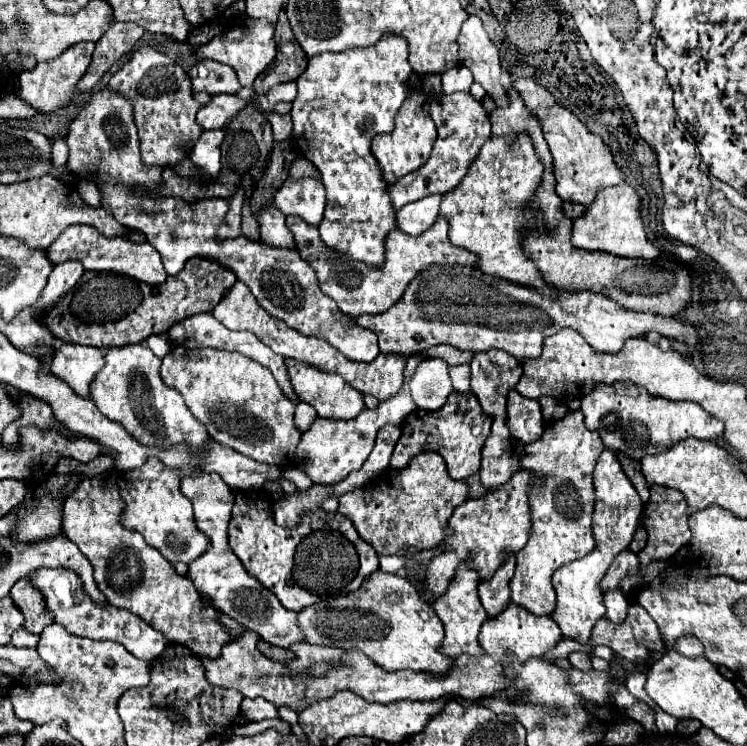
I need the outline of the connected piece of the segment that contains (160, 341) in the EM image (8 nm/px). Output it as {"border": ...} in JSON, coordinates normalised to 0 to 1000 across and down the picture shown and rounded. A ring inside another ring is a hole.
{"border":[[[205,449],[197,454],[197,465],[213,479],[218,481],[224,473],[226,473],[226,460],[224,460],[224,452],[221,449]]]}

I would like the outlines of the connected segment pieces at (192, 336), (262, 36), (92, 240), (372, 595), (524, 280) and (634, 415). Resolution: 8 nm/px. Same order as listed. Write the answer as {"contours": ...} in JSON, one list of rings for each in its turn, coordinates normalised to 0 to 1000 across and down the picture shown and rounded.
{"contours":[[[[266,420],[266,422],[250,425],[248,430],[240,430],[237,436],[232,436],[229,444],[226,444],[226,452],[229,452],[234,460],[240,460],[240,462],[245,462],[245,465],[253,465],[253,468],[285,465],[285,468],[299,468],[299,471],[317,471],[317,473],[323,473],[323,476],[328,476],[328,479],[333,479],[333,481],[339,481],[339,484],[355,489],[355,492],[365,500],[368,511],[379,519],[379,524],[384,527],[384,532],[390,532],[390,535],[398,540],[398,532],[395,532],[395,527],[392,527],[392,521],[390,521],[390,516],[387,516],[384,492],[382,492],[382,487],[379,487],[379,479],[371,476],[371,473],[365,473],[352,457],[344,457],[344,452],[341,452],[339,446],[333,446],[333,444],[309,444],[309,441],[301,441],[282,420]]],[[[344,28],[344,34],[339,34],[339,36],[315,31],[307,39],[301,39],[299,44],[288,47],[277,60],[264,63],[261,76],[264,79],[285,79],[285,82],[312,90],[323,117],[336,117],[341,103],[349,101],[357,92],[357,87],[365,82],[365,76],[371,74],[371,58],[368,58],[365,42],[368,42],[368,36],[363,31],[352,31],[352,28]]],[[[95,302],[60,334],[60,339],[71,355],[87,350],[106,350],[114,358],[114,363],[151,363],[151,366],[173,369],[199,382],[216,382],[224,374],[216,345],[210,334],[205,334],[199,326],[183,328],[162,318],[141,318],[122,302]]],[[[507,763],[478,792],[440,803],[427,814],[408,814],[398,822],[398,832],[411,862],[462,873],[481,870],[515,899],[550,897],[596,905],[606,891],[604,881],[593,881],[585,873],[593,859],[593,838],[585,822],[561,803],[558,790],[539,771],[523,771]]],[[[695,181],[687,189],[687,186],[679,186],[679,184],[659,182],[641,200],[639,210],[628,221],[628,229],[614,243],[614,248],[606,251],[598,259],[590,259],[588,291],[598,294],[598,299],[601,299],[601,323],[612,331],[620,331],[620,334],[636,339],[641,345],[639,358],[647,366],[668,371],[668,374],[679,374],[679,377],[687,377],[687,379],[695,379],[695,382],[703,382],[703,385],[714,385],[722,393],[730,393],[730,395],[740,398],[740,395],[746,395],[746,390],[740,390],[738,382],[732,382],[727,377],[719,358],[700,342],[700,336],[697,336],[697,312],[692,310],[695,304],[703,302],[705,269],[716,259],[716,253],[724,243],[724,232],[727,232],[727,221],[716,208],[714,192],[708,189],[708,184]]],[[[834,511],[797,516],[794,524],[778,535],[778,551],[783,556],[783,570],[794,578],[802,578],[813,602],[831,605],[853,618],[863,610],[885,607],[893,602],[893,597],[920,586],[957,591],[968,580],[965,564],[949,556],[938,543],[928,538],[896,538],[871,532],[861,519]]]]}

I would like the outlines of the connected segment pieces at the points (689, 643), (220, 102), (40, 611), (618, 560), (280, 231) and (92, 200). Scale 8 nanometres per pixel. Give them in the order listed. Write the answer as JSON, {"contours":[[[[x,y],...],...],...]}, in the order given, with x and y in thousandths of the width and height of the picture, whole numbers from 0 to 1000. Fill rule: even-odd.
{"contours":[[[[914,854],[912,859],[906,859],[904,873],[909,873],[912,878],[920,878],[920,881],[933,881],[933,878],[938,878],[938,865],[933,865],[933,859],[928,859],[928,854]]],[[[304,125],[282,127],[282,135],[266,146],[264,165],[272,176],[296,173],[301,168],[301,162],[315,157],[320,151],[320,146],[328,143],[328,138],[331,135],[325,135],[315,127],[304,127]]],[[[25,776],[17,790],[15,790],[15,803],[23,811],[23,816],[28,816],[28,822],[33,824],[33,843],[41,849],[55,849],[66,835],[71,835],[71,830],[66,827],[66,819],[60,816],[60,806],[58,800],[50,795],[50,790],[44,790],[39,784],[36,776]]],[[[842,736],[834,739],[834,741],[829,741],[829,744],[823,747],[823,752],[818,755],[818,760],[813,763],[810,773],[807,773],[805,782],[802,782],[802,784],[805,784],[805,792],[810,795],[810,792],[815,792],[815,790],[826,790],[831,773],[847,771],[847,768],[853,765],[853,757],[855,757],[855,749],[853,749],[853,744],[845,741]]],[[[371,277],[352,280],[344,286],[344,296],[349,302],[349,323],[368,331],[395,331],[392,315],[382,302],[382,288]]],[[[108,243],[106,248],[103,248],[103,259],[108,261],[108,267],[111,267],[111,272],[114,275],[122,275],[122,277],[130,277],[133,275],[133,253],[124,248],[124,245],[119,245],[119,243]]]]}

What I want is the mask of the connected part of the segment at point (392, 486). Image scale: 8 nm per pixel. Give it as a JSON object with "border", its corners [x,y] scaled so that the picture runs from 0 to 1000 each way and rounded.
{"border":[[[582,605],[558,610],[545,629],[523,631],[454,669],[454,688],[470,696],[481,720],[507,744],[529,744],[539,733],[582,736],[601,720],[598,698],[612,677],[625,669],[628,653],[598,637],[596,618]]]}

